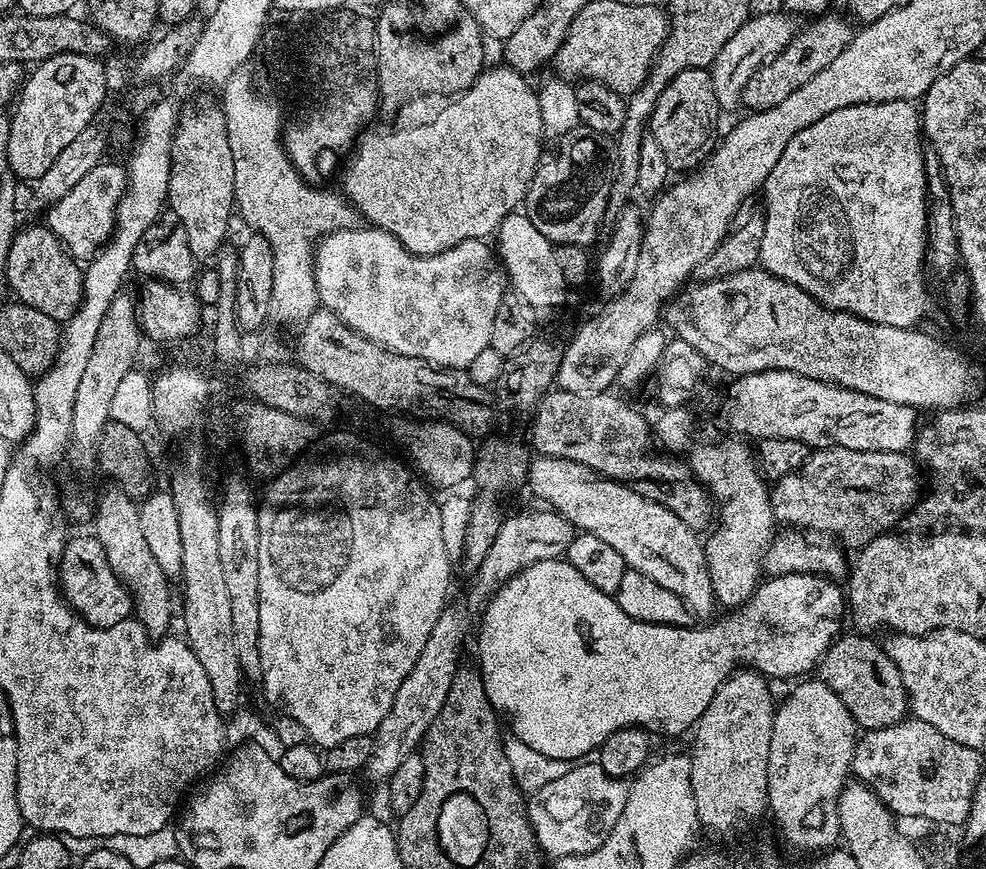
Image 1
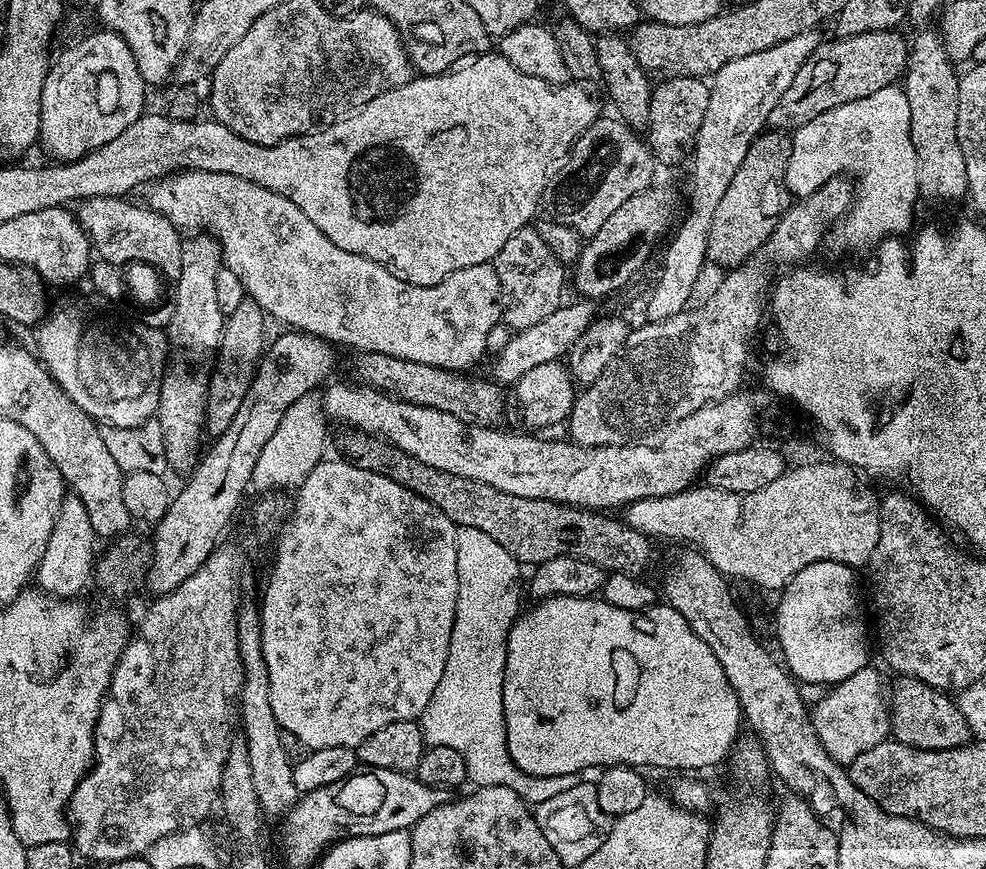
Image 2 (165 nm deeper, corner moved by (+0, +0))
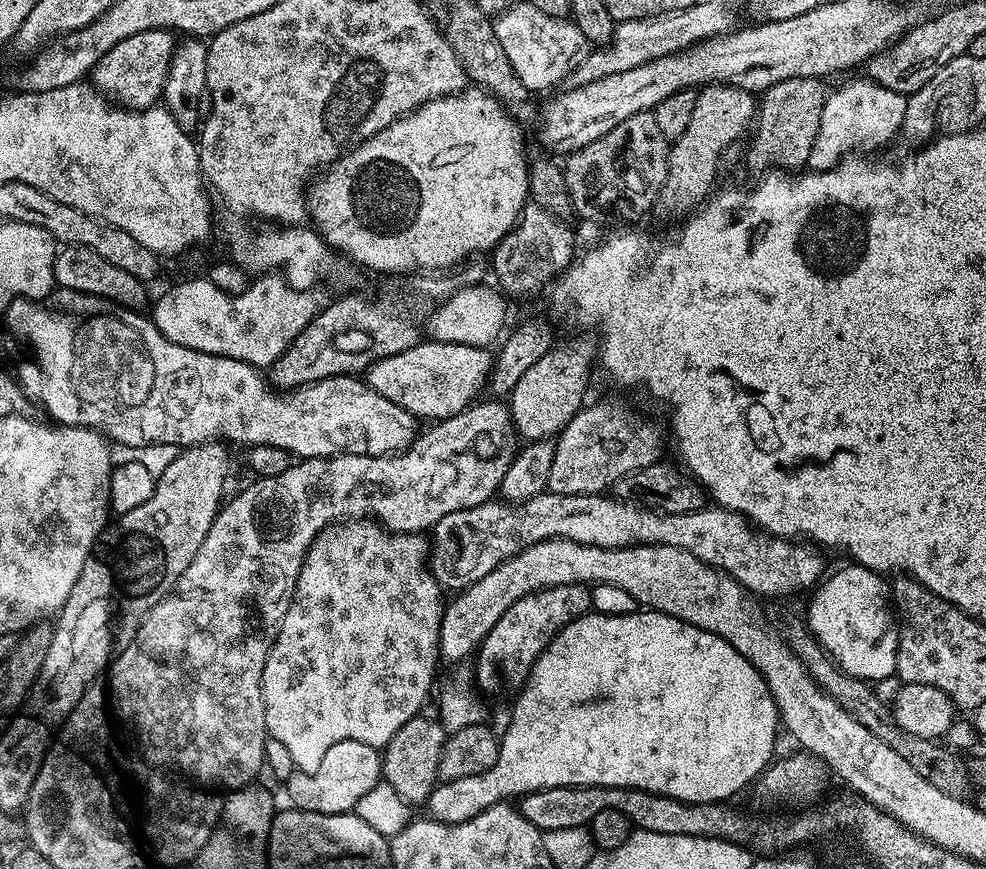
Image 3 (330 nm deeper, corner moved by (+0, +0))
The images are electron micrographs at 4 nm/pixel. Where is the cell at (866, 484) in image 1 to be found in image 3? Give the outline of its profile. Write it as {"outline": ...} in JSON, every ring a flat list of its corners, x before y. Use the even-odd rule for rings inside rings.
{"outline":[[547,490,537,492,528,500,501,502,493,498,485,504,443,515,430,534,429,568,443,589,450,588,452,592,461,592,474,586,478,578,486,578,486,574,490,574,490,570,494,570,502,562,514,558,522,550,543,540,569,540,603,548,628,548,631,544,678,546,694,554,694,558,727,572,741,586,760,598,788,596,791,592,802,591,803,588,811,589,825,575,824,560,820,557,822,552,819,547,808,542,797,542,792,538,769,536,767,532,753,527,747,516,741,516,740,513,732,512,728,508,705,506,686,514,666,514,645,508,636,502,617,500,608,494,567,496]]}

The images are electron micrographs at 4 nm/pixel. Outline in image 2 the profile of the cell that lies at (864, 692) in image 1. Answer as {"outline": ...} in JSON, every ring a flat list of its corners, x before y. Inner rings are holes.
{"outline":[[901,675,900,681,890,688,890,715,892,718,891,739,902,742,915,748,926,748,928,750,946,750,947,748,957,748,969,743,970,729,962,710,956,704,955,699,947,691,930,686,926,682,914,676]]}

